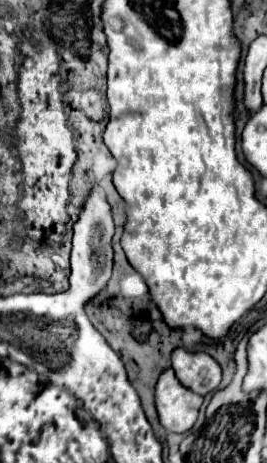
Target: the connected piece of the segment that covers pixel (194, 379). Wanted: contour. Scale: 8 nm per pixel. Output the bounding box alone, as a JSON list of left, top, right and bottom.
[171,347,221,395]

